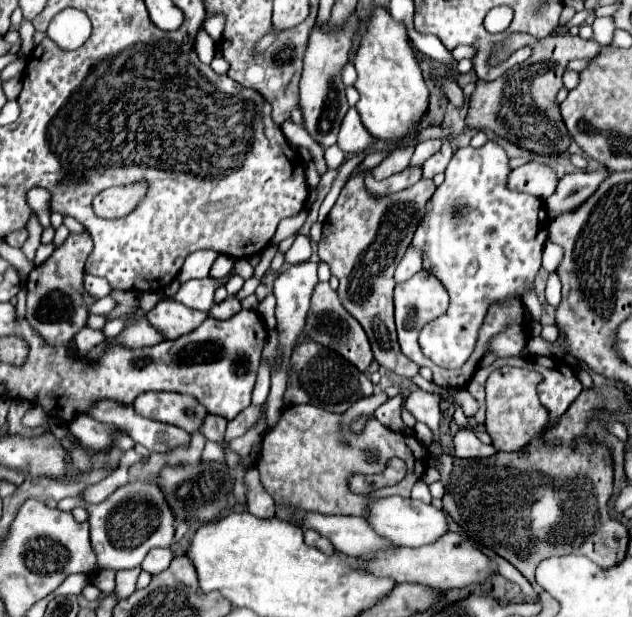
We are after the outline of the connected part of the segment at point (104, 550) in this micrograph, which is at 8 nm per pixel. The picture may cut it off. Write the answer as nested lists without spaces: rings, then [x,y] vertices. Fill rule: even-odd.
[[[134,480],[116,488],[106,500],[98,504],[90,504],[82,498],[82,494],[64,498],[58,502],[60,510],[74,510],[82,506],[88,512],[90,524],[90,540],[92,548],[98,556],[100,568],[124,570],[136,568],[142,564],[146,554],[152,548],[170,548],[174,542],[174,514],[166,502],[164,492],[158,484],[150,480]]]

